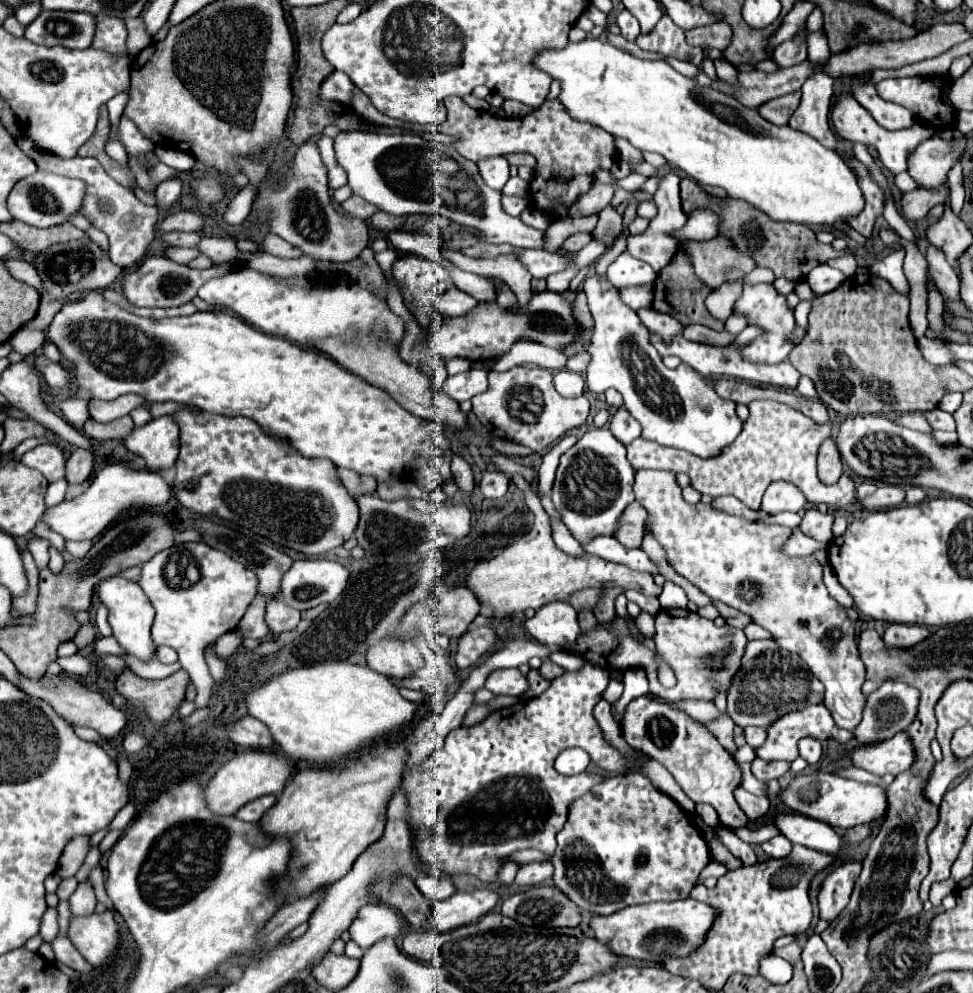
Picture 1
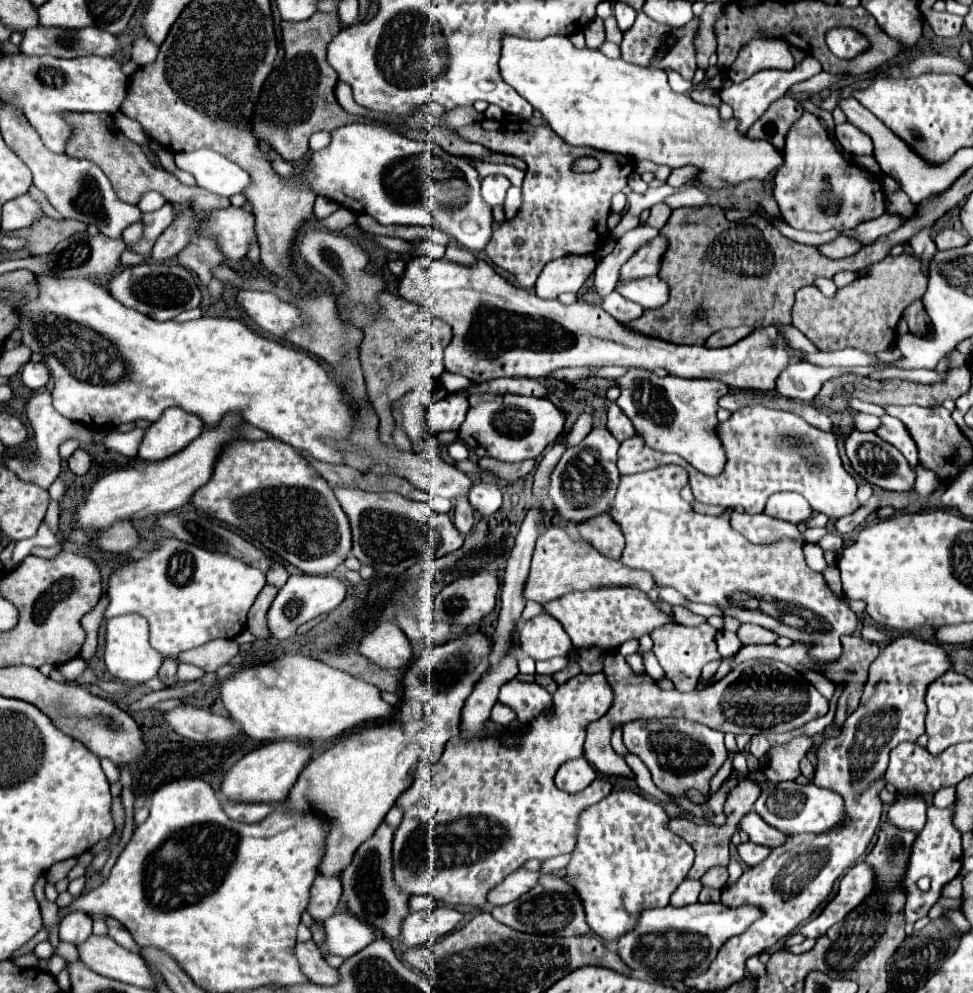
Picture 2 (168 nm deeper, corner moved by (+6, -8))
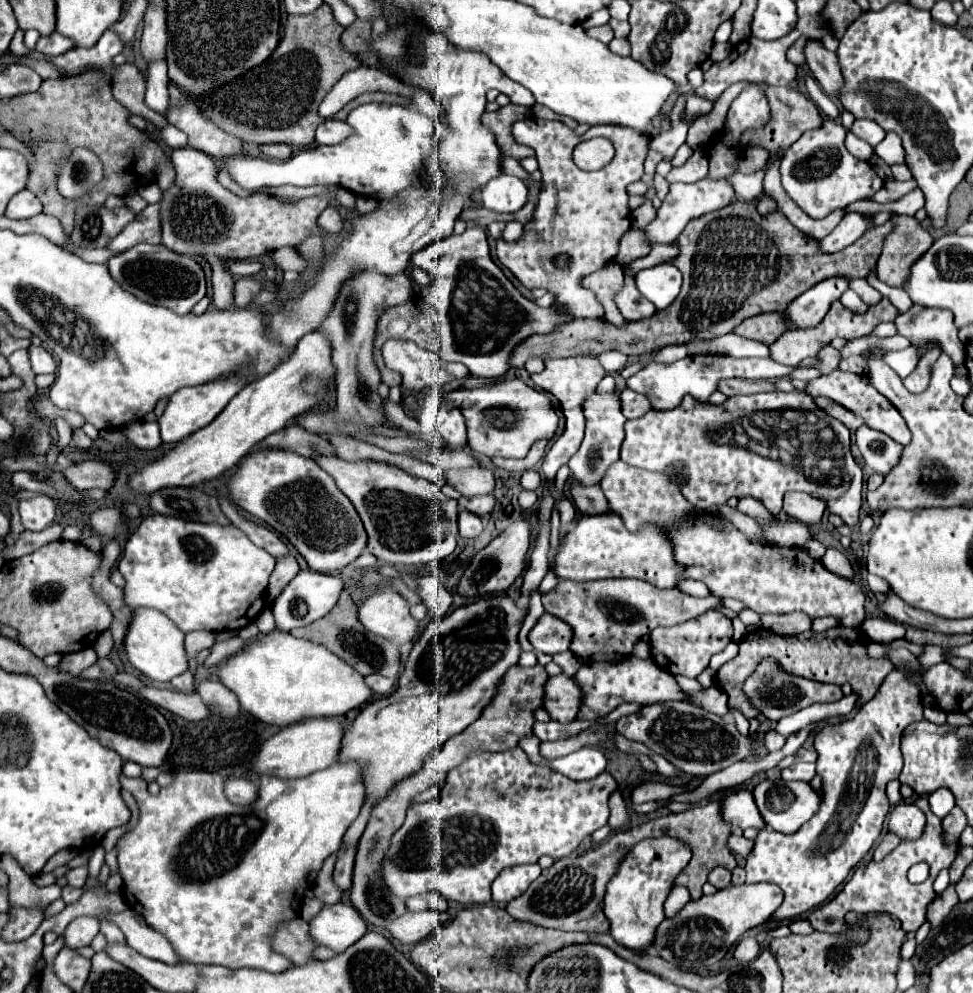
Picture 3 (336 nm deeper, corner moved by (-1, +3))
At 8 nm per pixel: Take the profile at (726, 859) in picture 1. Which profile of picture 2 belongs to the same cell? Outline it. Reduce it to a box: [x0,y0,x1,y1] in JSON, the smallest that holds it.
[700,866,728,890]

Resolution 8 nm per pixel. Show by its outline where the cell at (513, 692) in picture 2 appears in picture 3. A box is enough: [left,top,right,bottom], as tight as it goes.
[543,675,581,723]

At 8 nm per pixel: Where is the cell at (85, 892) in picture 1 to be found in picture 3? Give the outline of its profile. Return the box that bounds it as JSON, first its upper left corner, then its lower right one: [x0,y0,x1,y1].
[65,915,99,949]

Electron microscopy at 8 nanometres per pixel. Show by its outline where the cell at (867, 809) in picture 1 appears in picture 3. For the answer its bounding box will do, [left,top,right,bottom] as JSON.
[753,779,821,833]

